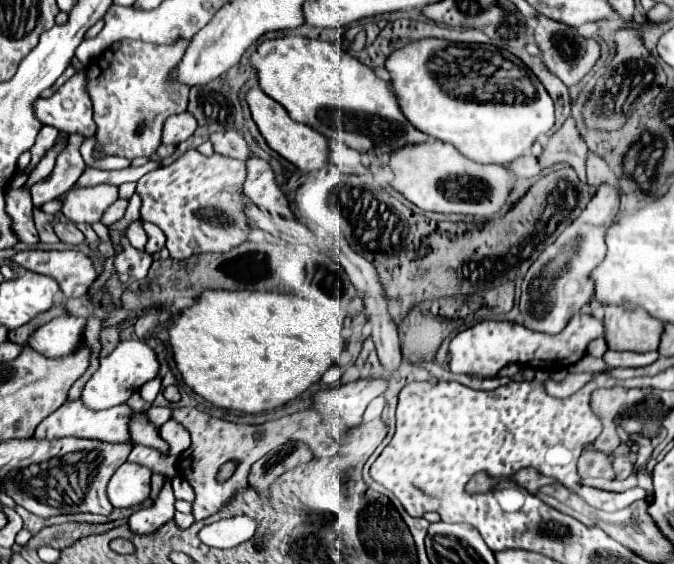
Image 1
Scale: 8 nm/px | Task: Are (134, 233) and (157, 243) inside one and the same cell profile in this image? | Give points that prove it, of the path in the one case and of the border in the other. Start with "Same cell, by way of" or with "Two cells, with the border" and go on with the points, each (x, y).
Two cells, with the border (141, 220), (143, 228), (147, 231), (148, 236), (148, 242), (145, 248)

